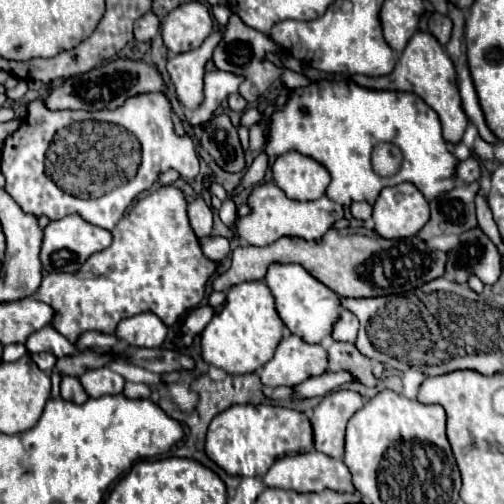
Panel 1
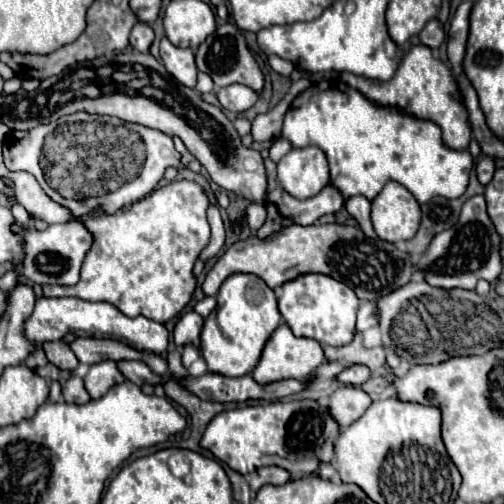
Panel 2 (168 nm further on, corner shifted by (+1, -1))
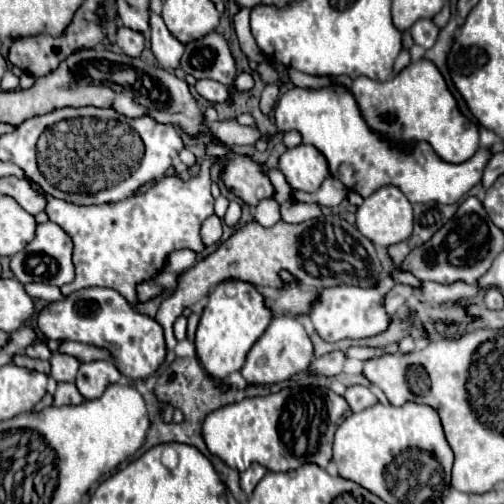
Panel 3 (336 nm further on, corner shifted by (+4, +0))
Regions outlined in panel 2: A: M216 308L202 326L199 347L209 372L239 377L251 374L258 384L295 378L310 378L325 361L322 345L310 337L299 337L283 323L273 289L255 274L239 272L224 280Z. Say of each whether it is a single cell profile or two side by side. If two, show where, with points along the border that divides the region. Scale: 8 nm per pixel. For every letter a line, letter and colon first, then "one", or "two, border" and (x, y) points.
A: two, border (282, 323), (269, 334), (251, 373)

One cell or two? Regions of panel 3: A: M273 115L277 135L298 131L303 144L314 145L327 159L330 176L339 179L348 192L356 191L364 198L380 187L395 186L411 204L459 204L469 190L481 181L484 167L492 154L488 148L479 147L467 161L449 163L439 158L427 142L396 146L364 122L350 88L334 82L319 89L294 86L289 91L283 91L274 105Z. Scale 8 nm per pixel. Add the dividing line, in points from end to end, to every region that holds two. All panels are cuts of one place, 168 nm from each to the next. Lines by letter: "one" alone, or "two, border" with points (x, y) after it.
A: one

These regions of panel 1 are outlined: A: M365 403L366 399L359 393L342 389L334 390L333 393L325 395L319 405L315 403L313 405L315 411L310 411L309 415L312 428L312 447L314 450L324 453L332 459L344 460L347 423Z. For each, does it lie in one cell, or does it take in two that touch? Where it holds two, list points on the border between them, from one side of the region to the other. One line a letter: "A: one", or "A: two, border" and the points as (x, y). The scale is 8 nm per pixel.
A: one

